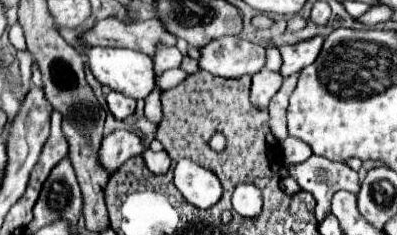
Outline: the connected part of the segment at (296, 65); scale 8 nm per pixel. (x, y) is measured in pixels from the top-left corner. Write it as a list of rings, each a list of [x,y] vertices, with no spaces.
[[[313,37],[309,41],[301,41],[297,45],[283,45],[279,47],[283,65],[279,69],[281,77],[289,77],[293,73],[299,73],[303,67],[311,65],[317,59],[317,53],[321,51],[323,37]]]

